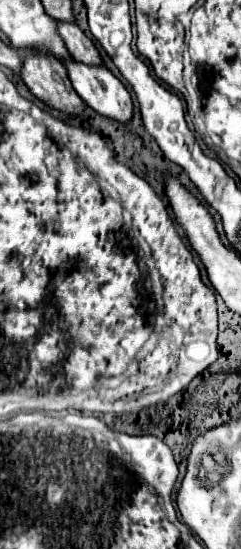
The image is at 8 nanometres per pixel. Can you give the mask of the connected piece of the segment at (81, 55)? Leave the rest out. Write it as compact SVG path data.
M58 23L58 31L60 31L70 55L76 61L88 63L88 65L102 65L102 59L100 59L100 53L96 49L96 45L84 35L84 31L78 25Z

